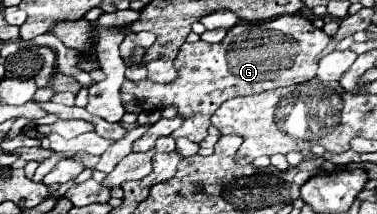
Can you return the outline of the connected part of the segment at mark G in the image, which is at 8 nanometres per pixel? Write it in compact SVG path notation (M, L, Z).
M281 16L269 22L239 22L227 36L217 42L185 42L175 58L177 78L169 84L159 84L151 80L131 82L125 80L121 86L121 94L131 94L143 106L145 112L163 110L167 106L175 106L179 116L183 118L181 128L177 128L173 138L189 138L195 144L201 144L207 136L207 128L211 126L211 116L215 110L229 98L261 94L267 90L275 90L281 86L293 86L315 78L317 60L315 56L327 48L331 38L315 28L303 16Z

